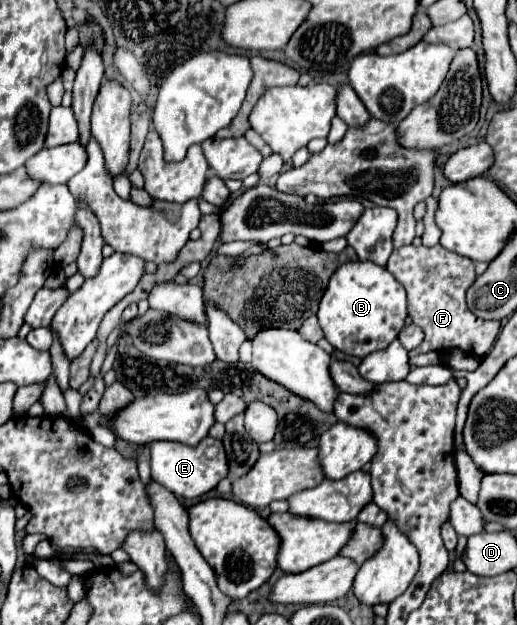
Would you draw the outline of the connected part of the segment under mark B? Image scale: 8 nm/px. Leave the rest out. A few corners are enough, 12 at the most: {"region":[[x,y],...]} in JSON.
{"region":[[348,262],[320,300],[324,338],[366,358],[388,348],[406,292],[378,264]]}

